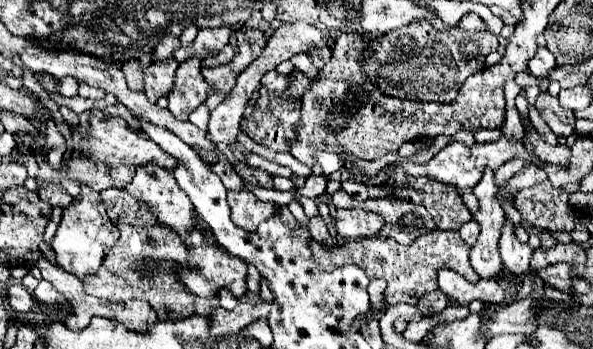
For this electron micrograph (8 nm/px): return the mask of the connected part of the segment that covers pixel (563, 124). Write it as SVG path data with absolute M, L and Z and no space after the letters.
M542 92L534 104L540 112L540 116L544 118L544 122L550 126L550 130L560 136L560 138L568 138L574 132L574 114L568 108L562 108L556 96L550 96L548 92Z

